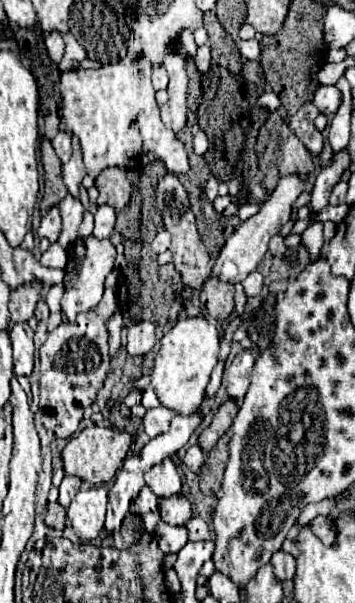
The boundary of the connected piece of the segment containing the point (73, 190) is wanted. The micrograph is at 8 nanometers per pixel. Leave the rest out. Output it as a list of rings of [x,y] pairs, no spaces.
[[[73,137],[73,157],[63,165],[63,181],[69,189],[69,195],[79,199],[79,187],[81,187],[81,179],[85,177],[85,167],[81,161],[81,149],[77,139]]]

